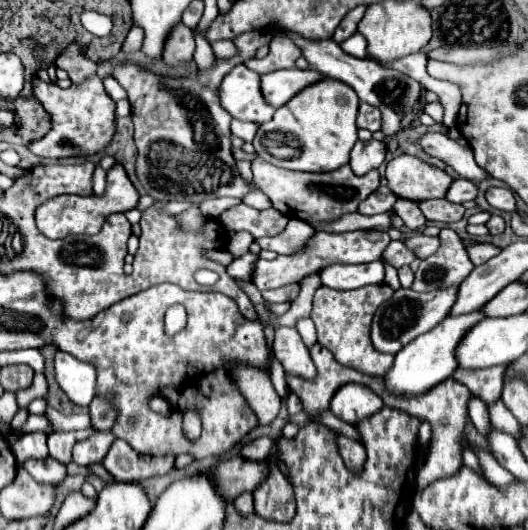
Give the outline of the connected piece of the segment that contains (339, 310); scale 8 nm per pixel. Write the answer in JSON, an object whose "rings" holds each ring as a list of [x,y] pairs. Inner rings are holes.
{"rings":[[[374,284],[374,286],[364,286],[358,290],[346,290],[346,292],[320,286],[316,290],[316,308],[310,314],[310,318],[316,324],[318,344],[328,348],[334,354],[334,358],[348,368],[356,368],[358,372],[368,376],[384,376],[390,370],[394,356],[378,354],[378,350],[374,350],[370,340],[370,326],[372,326],[376,308],[388,298],[392,298],[392,294],[394,294],[392,288],[386,284],[382,286]]]}

